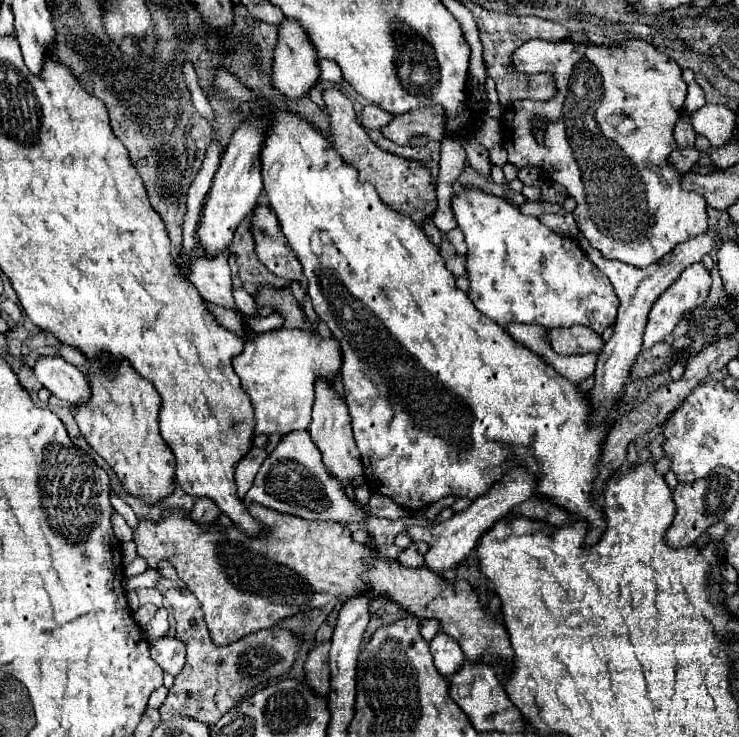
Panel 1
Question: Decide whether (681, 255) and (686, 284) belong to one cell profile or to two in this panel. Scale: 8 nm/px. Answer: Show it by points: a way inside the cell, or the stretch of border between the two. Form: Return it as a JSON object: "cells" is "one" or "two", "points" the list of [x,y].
{"cells":"two","points":[[647,322],[650,310],[658,296],[661,296],[662,292],[666,291],[666,288],[669,288],[678,280],[680,274],[686,268],[701,262]]}

